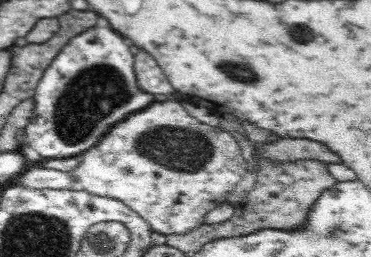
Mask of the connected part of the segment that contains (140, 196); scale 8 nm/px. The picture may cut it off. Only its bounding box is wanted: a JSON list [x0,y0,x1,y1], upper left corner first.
[70,101,247,236]

